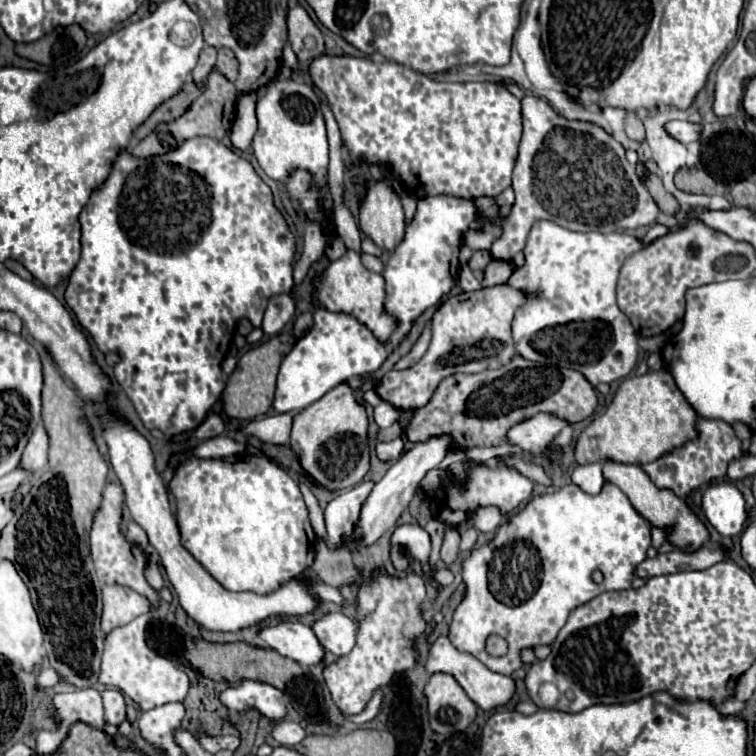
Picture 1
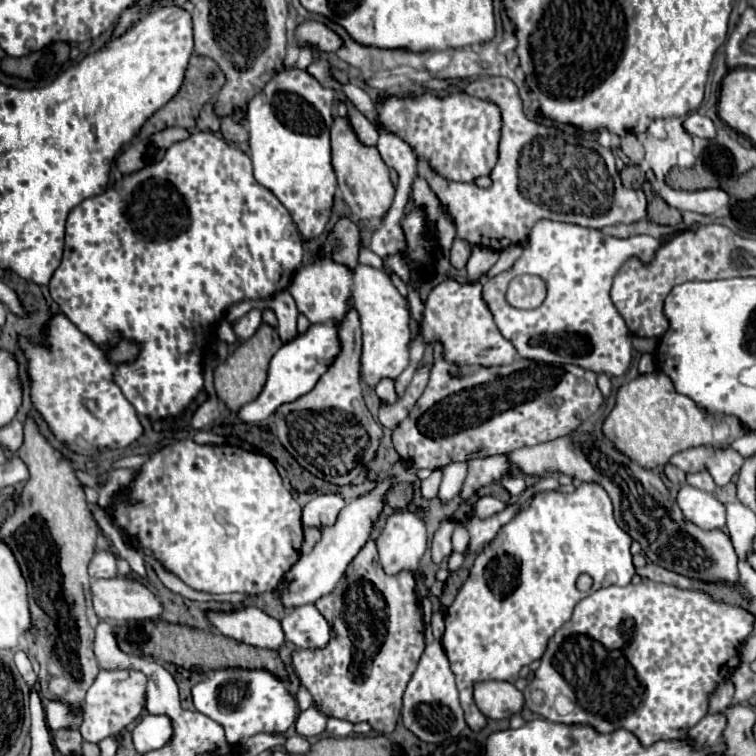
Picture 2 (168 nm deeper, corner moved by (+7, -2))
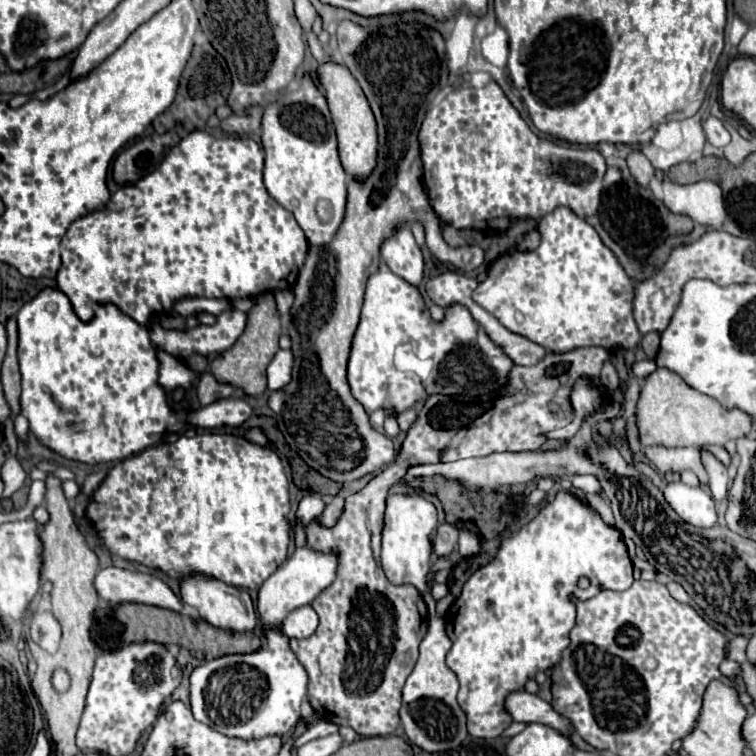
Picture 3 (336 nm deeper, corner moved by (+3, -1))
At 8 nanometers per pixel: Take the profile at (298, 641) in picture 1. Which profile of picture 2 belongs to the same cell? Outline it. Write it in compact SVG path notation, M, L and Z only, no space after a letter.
M245 606L229 614L209 612L209 620L213 622L213 632L237 642L269 650L279 650L285 644L281 622L255 606Z

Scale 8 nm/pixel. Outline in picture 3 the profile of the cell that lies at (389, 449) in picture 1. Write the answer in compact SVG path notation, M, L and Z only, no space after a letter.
M307 495L299 501L297 505L297 511L295 511L295 519L303 525L307 525L309 521L317 519L319 513L323 513L325 509L325 501L319 497L319 495Z

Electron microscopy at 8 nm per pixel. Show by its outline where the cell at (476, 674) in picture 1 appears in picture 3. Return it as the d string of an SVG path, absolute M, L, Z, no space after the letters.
M517 691L511 693L505 701L507 711L511 713L513 721L523 721L523 723L541 723L557 729L559 733L565 733L567 737L573 733L573 725L565 721L547 701L543 701L537 695L531 695L527 691Z

